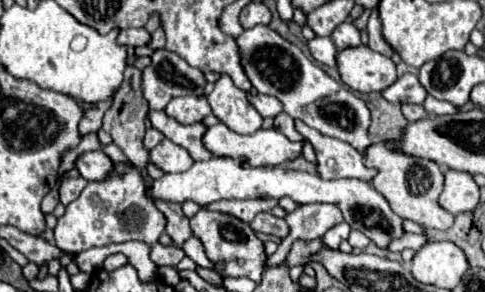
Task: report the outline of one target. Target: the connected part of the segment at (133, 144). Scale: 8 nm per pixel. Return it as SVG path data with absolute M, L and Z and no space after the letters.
M128 66L126 74L124 74L124 82L120 86L120 90L114 94L112 98L112 106L106 110L104 114L104 122L102 122L102 128L112 136L114 144L124 152L124 156L142 172L144 176L144 182L148 188L152 188L152 178L150 174L146 172L146 166L148 166L148 150L144 148L144 134L146 134L146 114L148 114L148 102L144 100L142 96L142 72L134 66Z

